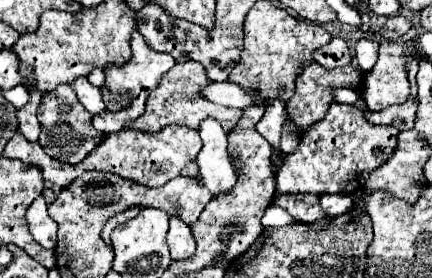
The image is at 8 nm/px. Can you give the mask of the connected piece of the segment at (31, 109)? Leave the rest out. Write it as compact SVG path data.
M29 91L31 93L31 101L17 109L17 119L19 119L19 131L25 135L25 139L29 141L37 141L41 127L37 121L37 109L39 109L39 101L41 101L41 93L39 91Z

